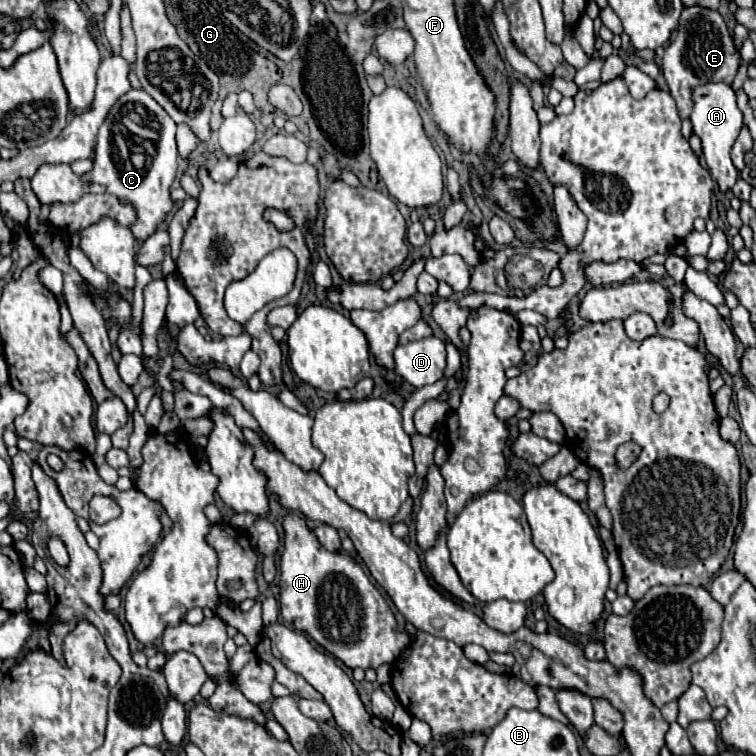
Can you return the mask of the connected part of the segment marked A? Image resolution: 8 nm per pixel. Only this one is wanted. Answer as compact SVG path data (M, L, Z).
M723 82L695 88L693 90L691 122L693 122L695 134L701 140L703 158L709 166L709 172L711 172L713 180L719 184L721 190L729 190L735 184L735 180L739 178L739 170L733 166L733 160L731 160L731 148L733 148L741 128L743 128L743 114L737 108L733 88L723 84Z

